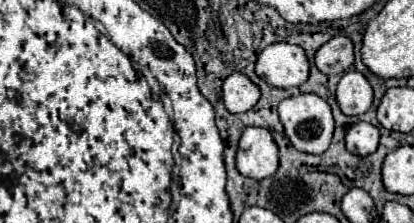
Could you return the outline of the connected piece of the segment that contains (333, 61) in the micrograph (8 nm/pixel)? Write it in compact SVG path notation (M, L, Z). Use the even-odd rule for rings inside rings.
M335 36L315 54L315 66L323 74L343 74L353 64L353 42L347 36Z

